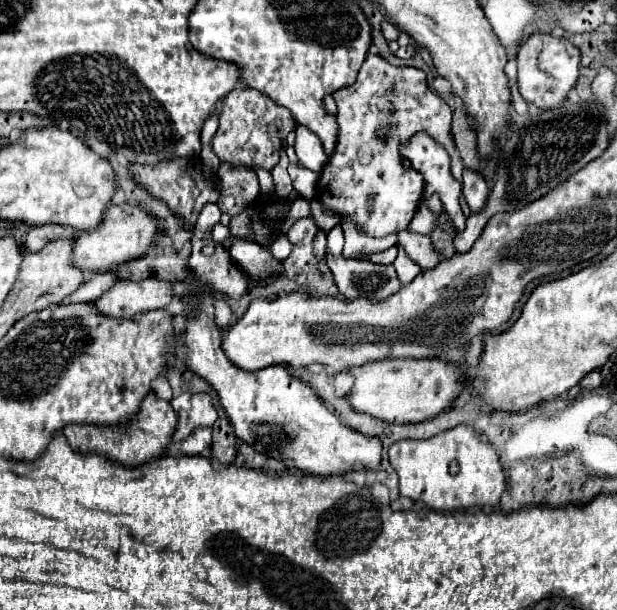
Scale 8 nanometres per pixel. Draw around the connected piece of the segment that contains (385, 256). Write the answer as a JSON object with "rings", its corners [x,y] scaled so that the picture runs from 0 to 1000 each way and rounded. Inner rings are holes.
{"rings":[[[634,405],[627,411],[618,411],[618,415],[598,415],[598,418],[588,418],[592,425],[598,425],[601,431],[637,431],[640,421],[643,421],[643,405]]]}

